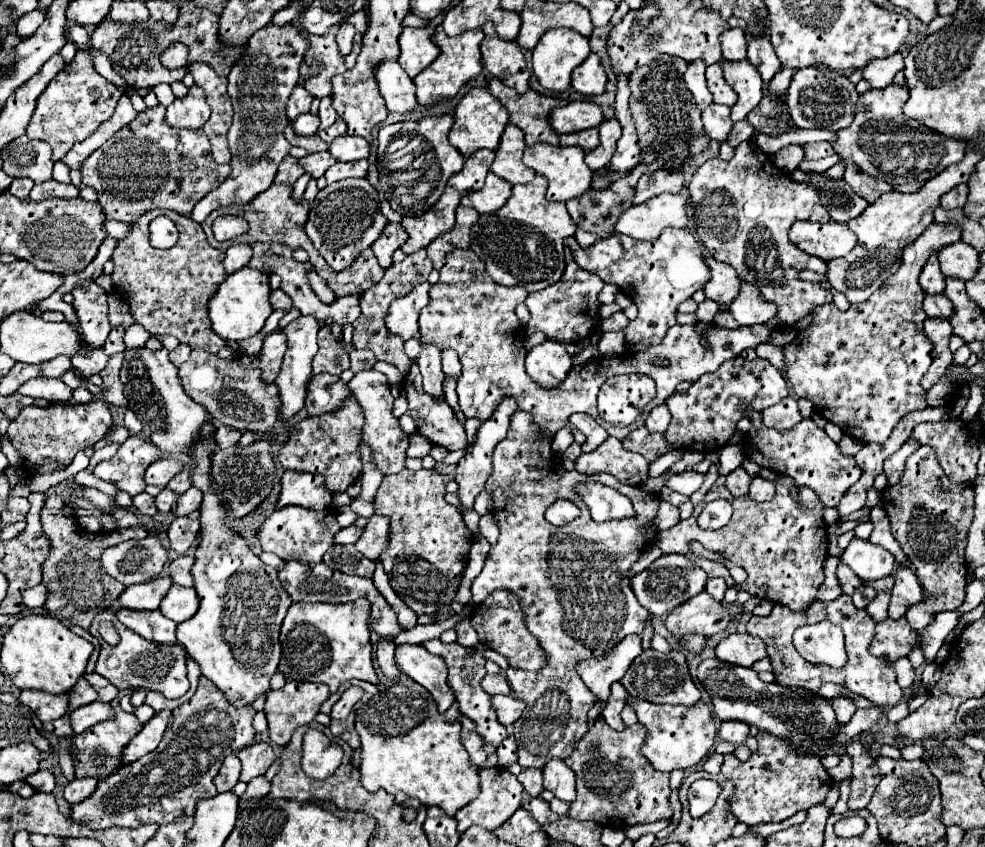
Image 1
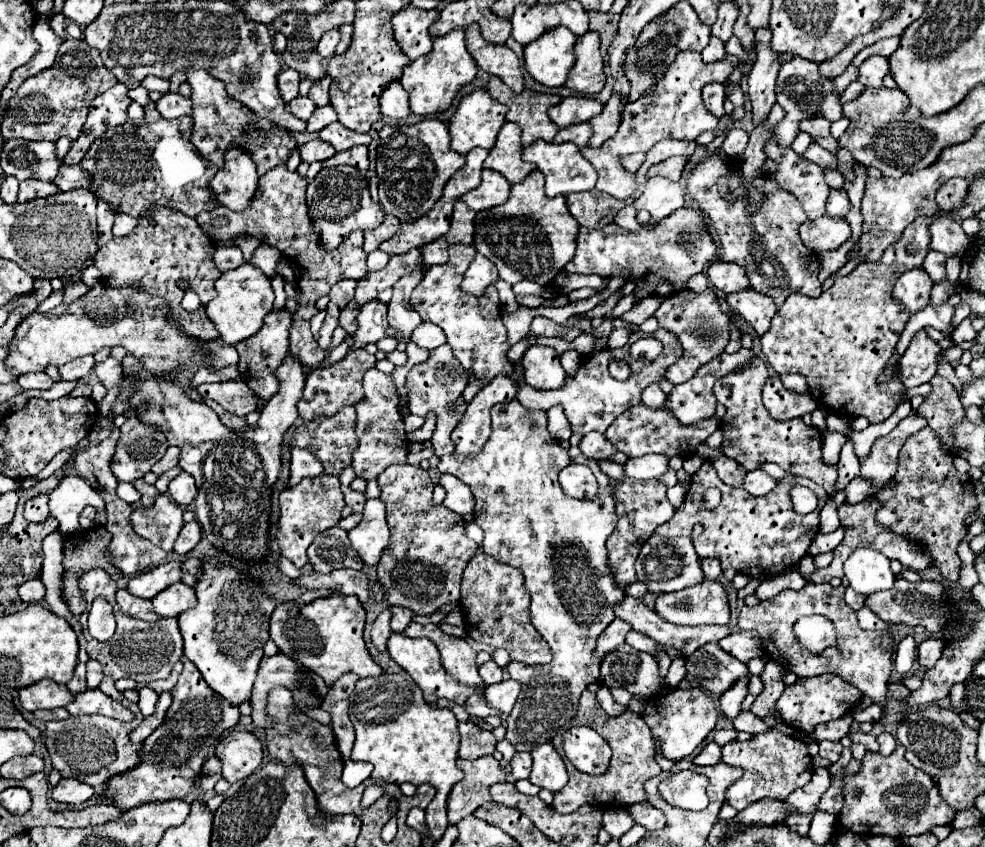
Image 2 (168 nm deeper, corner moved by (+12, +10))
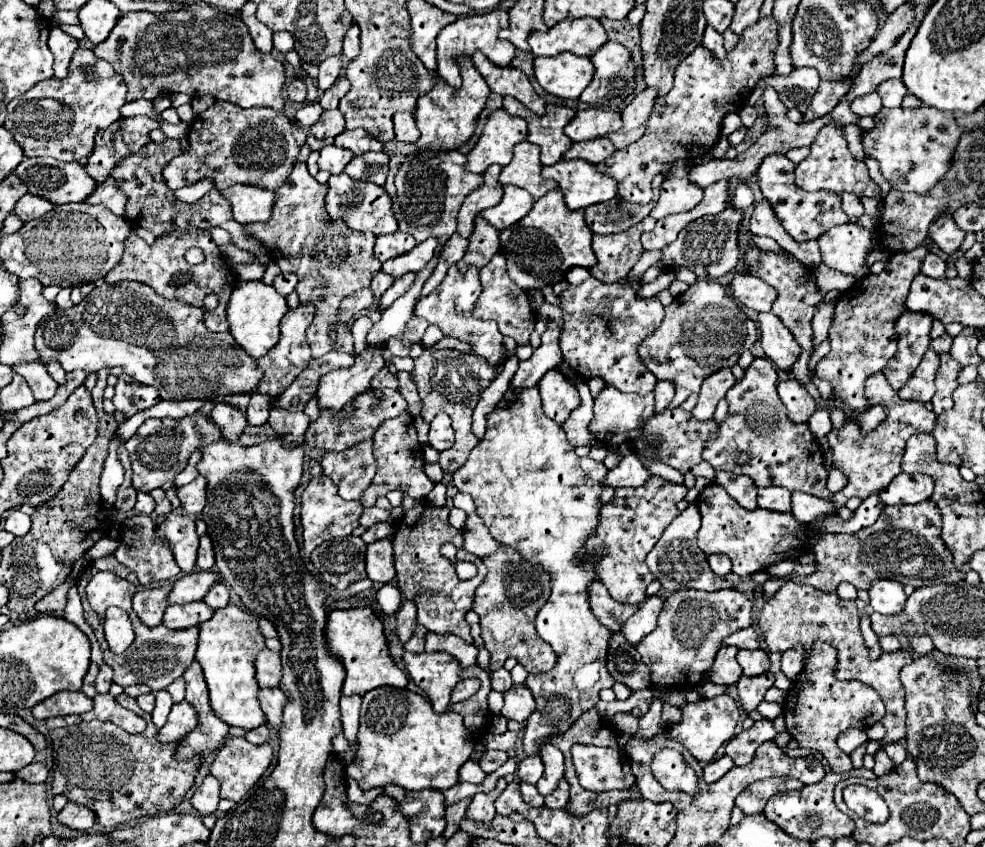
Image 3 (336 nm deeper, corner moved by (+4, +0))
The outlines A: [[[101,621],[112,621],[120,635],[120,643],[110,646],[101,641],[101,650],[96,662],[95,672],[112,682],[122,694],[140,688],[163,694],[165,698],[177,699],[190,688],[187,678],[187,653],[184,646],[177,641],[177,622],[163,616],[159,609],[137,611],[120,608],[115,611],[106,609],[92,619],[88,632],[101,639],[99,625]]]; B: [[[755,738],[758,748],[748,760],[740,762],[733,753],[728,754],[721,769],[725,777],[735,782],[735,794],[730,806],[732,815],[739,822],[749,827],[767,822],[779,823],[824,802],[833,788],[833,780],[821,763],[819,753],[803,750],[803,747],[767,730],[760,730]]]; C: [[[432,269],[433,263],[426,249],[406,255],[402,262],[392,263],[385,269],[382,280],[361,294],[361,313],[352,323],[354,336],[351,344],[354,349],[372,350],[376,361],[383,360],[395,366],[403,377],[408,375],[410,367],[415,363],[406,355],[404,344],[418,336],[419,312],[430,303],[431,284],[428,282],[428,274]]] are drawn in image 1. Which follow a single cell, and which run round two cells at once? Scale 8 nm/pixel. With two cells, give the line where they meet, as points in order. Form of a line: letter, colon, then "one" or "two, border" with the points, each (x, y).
A: two, border (117, 611), (117, 619), (143, 637), (162, 643), (176, 641)
B: one
C: two, border (427, 281), (398, 297), (387, 309), (384, 328), (404, 343)

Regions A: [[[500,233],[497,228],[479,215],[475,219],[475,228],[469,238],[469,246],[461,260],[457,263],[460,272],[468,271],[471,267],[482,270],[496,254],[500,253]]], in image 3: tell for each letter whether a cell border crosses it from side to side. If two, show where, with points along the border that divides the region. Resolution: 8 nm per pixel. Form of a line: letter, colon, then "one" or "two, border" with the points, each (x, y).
A: one

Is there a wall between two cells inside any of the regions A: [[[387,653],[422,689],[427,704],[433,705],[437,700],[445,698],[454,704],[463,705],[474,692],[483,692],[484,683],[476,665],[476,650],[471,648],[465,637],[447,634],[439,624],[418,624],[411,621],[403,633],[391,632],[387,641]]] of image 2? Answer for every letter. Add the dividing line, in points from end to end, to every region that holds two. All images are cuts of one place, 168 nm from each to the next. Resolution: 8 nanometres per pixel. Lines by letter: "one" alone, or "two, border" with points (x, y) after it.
A: two, border (402, 633), (410, 637), (426, 637), (437, 649), (445, 671), (474, 691)

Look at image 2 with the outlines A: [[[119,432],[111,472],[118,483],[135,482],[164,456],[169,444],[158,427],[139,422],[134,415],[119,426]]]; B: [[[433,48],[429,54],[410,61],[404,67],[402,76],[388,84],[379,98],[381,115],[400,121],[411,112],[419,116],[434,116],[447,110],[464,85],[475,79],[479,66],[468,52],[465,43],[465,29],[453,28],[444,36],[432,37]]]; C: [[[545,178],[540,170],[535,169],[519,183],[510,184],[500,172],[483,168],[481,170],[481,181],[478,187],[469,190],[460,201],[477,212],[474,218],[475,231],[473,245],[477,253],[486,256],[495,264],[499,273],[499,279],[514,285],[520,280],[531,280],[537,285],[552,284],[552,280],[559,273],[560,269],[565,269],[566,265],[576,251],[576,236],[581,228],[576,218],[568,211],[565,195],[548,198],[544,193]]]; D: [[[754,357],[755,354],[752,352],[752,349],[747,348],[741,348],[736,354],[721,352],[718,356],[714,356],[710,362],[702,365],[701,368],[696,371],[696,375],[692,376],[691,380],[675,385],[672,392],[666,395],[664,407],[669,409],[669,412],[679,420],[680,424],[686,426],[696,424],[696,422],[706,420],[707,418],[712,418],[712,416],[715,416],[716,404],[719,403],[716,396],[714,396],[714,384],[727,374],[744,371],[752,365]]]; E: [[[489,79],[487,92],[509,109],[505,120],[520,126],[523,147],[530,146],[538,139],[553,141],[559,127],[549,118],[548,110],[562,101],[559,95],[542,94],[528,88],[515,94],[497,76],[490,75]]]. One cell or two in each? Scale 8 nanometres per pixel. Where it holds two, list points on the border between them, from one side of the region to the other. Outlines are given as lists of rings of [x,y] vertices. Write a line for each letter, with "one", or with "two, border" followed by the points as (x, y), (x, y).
A: one
B: two, border (399, 79), (399, 83), (408, 94), (408, 105), (411, 111)
C: two, border (511, 185), (509, 193), (502, 203), (477, 212)
D: one
E: one

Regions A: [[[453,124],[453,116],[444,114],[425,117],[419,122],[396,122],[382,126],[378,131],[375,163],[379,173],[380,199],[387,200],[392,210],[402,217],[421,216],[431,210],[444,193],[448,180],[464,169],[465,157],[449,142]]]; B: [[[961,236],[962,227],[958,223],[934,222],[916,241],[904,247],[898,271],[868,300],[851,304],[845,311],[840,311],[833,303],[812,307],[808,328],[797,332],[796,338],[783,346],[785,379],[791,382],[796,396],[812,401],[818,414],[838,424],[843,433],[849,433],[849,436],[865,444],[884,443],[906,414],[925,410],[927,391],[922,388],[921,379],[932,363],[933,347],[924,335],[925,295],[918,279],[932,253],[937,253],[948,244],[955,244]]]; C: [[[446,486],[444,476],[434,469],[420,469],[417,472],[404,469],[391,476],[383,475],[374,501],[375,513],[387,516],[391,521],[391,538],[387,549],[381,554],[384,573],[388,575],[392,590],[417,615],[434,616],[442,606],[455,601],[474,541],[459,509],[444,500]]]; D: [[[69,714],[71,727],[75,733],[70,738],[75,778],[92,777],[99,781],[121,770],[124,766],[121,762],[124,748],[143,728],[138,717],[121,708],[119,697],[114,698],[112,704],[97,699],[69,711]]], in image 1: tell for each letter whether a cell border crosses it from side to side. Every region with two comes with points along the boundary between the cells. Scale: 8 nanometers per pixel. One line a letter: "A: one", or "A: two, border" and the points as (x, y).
A: one
B: one
C: one
D: two, border (112, 704), (115, 713), (112, 719), (95, 723), (83, 732), (75, 734)

